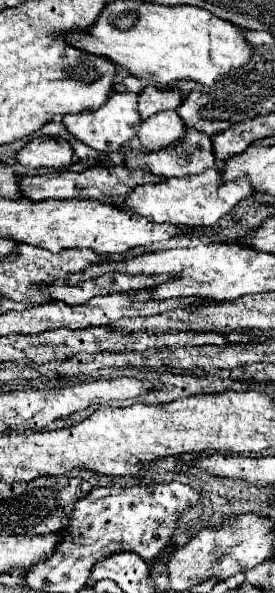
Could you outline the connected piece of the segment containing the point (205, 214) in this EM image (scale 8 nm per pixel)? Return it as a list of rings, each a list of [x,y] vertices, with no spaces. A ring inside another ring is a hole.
[[[211,168],[205,170],[199,176],[185,176],[185,178],[169,178],[161,184],[147,184],[137,186],[127,198],[125,198],[125,210],[137,212],[141,216],[149,216],[155,222],[171,222],[173,226],[213,226],[221,216],[225,216],[235,204],[247,196],[253,194],[253,186],[249,186],[247,178],[241,178],[237,182],[217,182],[219,170]]]

